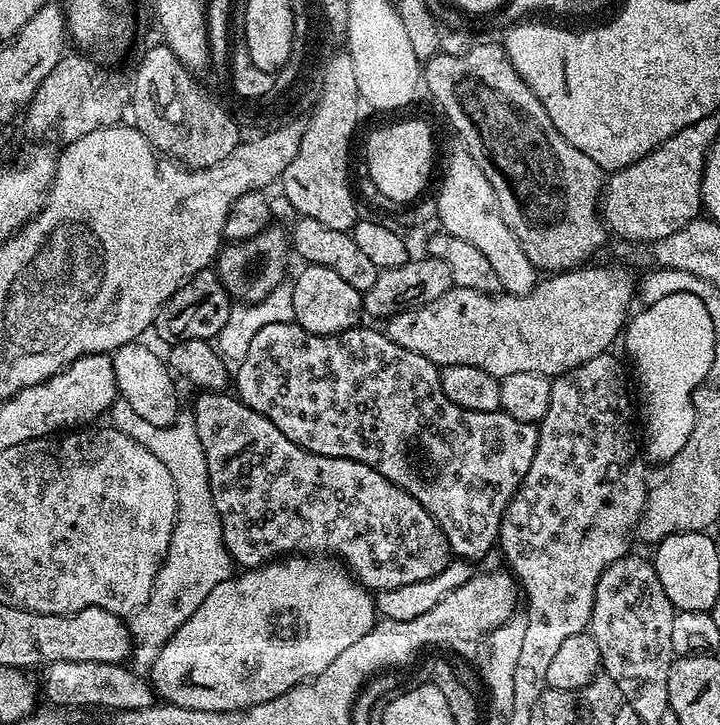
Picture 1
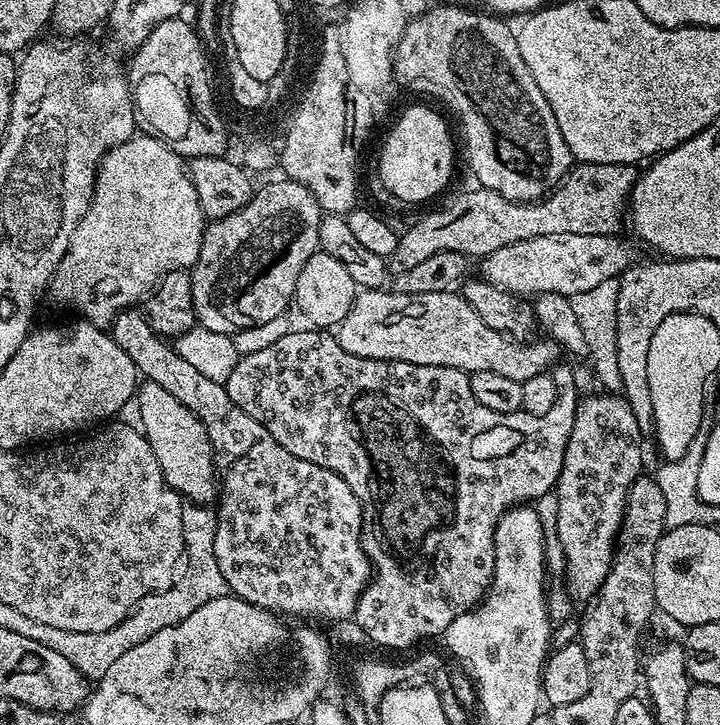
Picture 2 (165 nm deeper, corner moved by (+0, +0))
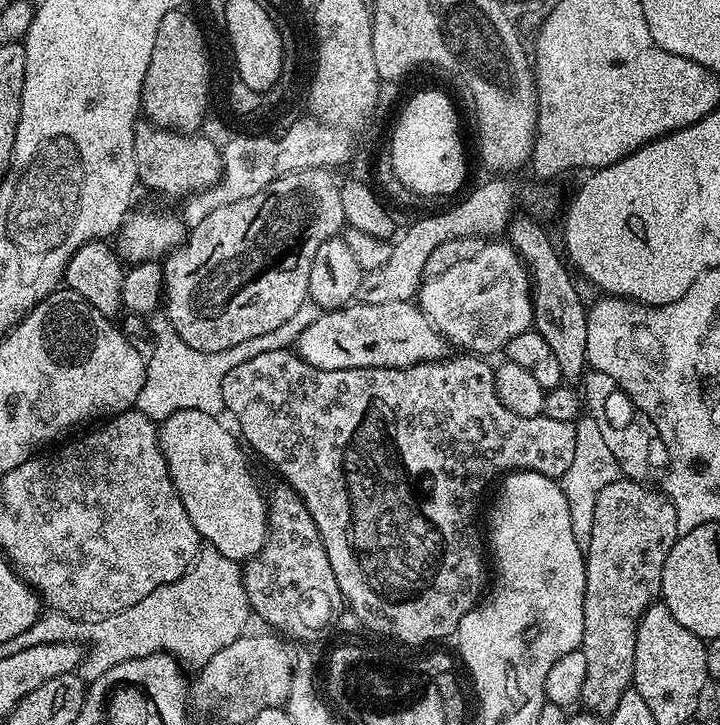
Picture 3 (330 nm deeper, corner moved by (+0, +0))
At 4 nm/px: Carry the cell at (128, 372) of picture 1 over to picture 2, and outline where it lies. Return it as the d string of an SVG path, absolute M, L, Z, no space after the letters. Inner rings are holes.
M144 380L137 387L134 399L140 415L140 428L154 450L154 458L158 458L158 466L162 466L168 485L185 501L211 505L218 496L218 473L206 426L202 426L178 398L162 390L158 382Z

